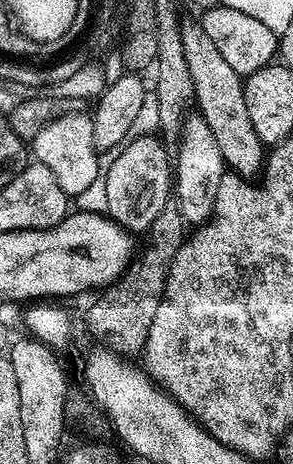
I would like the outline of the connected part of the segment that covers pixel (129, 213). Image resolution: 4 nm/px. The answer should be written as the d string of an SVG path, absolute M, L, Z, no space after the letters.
M157 135L131 139L117 153L119 156L107 167L105 165L104 173L107 176L105 185L108 194L105 215L130 234L149 233L156 214L160 214L160 210L171 199L172 158L166 154L161 143L163 144L163 141Z

